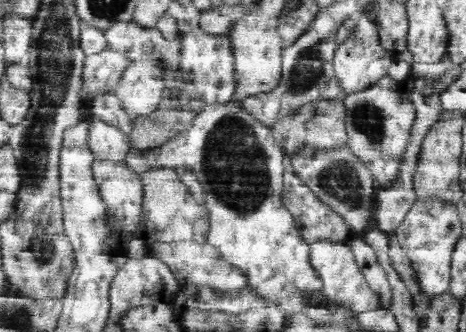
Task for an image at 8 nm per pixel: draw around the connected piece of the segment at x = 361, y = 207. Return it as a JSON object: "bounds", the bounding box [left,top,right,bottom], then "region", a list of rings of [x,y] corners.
{"bounds":[291,147,377,235],"region":[[[348,147],[333,150],[316,150],[312,157],[308,155],[291,155],[293,173],[318,197],[326,206],[339,213],[350,225],[354,235],[363,235],[371,229],[369,217],[374,209],[374,198],[377,184],[371,172]]]}

